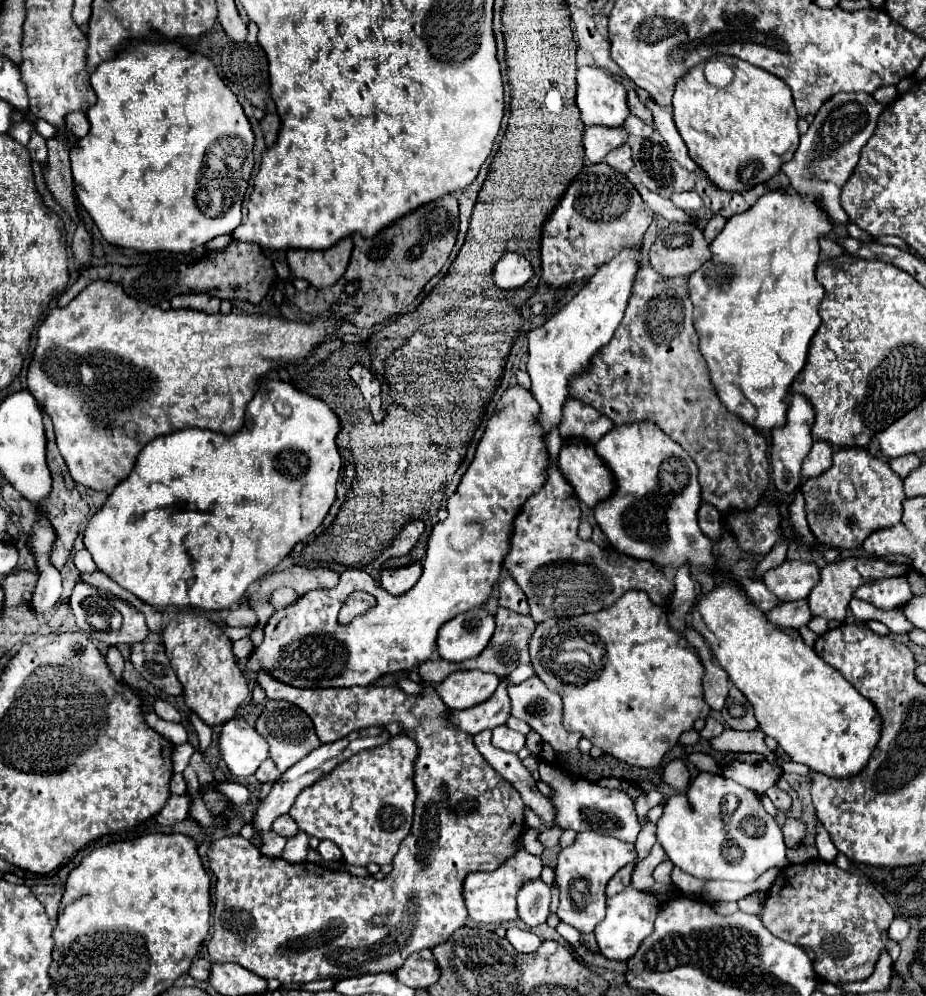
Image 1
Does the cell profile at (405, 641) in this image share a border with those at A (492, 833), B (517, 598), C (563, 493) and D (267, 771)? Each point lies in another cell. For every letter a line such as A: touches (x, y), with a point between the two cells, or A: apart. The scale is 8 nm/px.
A: touches (311, 687)
B: touches (497, 582)
C: touches (525, 501)
D: apart

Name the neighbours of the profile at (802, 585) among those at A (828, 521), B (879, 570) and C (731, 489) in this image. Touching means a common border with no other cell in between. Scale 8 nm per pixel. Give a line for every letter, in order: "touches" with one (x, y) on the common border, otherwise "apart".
A: apart
B: touches (815, 584)
C: apart

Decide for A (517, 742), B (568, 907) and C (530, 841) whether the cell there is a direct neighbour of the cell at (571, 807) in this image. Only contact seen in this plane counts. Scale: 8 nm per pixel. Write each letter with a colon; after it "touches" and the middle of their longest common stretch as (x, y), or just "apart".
A: apart
B: touches (606, 834)
C: apart

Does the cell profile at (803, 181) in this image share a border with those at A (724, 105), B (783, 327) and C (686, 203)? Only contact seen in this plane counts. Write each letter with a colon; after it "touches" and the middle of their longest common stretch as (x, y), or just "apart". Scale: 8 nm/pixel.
A: touches (793, 154)
B: touches (818, 201)
C: apart

